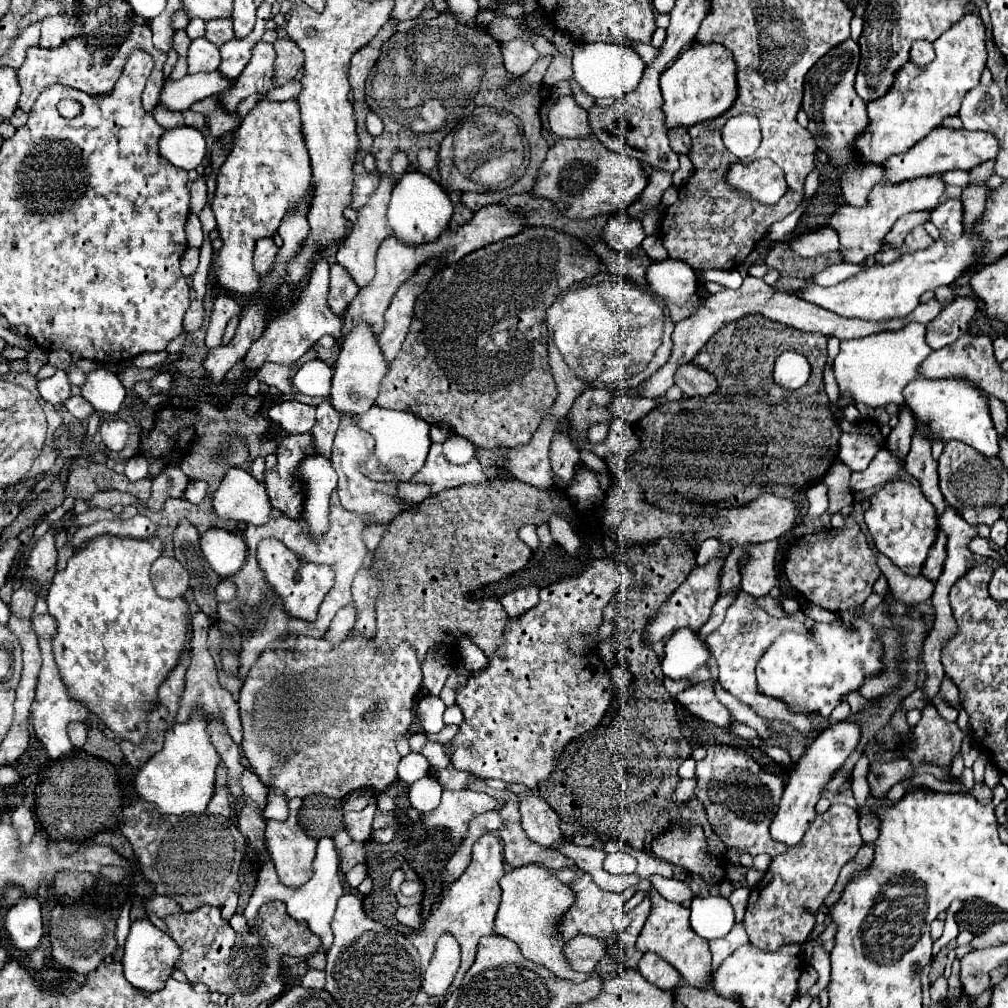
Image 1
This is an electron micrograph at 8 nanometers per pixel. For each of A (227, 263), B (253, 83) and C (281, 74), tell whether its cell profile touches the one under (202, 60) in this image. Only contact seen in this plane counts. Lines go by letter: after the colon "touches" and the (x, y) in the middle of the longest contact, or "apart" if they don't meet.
A: apart
B: apart
C: apart

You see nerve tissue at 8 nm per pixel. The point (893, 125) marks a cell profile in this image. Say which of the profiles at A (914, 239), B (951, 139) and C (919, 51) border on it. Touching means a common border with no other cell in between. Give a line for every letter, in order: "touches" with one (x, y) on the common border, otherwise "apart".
A: apart
B: touches (911, 145)
C: touches (929, 63)

